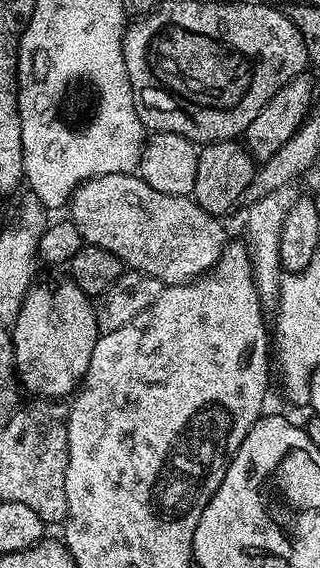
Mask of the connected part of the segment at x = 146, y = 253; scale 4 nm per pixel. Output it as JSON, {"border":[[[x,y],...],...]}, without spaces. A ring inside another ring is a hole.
{"border":[[[108,173],[100,177],[92,177],[88,182],[81,183],[80,186],[74,190],[70,197],[68,204],[68,218],[76,225],[76,229],[80,229],[82,234],[83,244],[99,247],[100,249],[108,249],[108,253],[112,253],[131,271],[139,271],[145,275],[156,277],[163,285],[172,283],[185,283],[193,281],[214,270],[218,263],[218,258],[222,256],[222,250],[225,249],[228,236],[226,231],[222,228],[223,220],[217,215],[209,215],[202,206],[194,200],[190,195],[173,195],[172,193],[160,193],[160,189],[152,189],[152,185],[148,185],[137,174],[131,173],[125,175],[124,173]]]}

